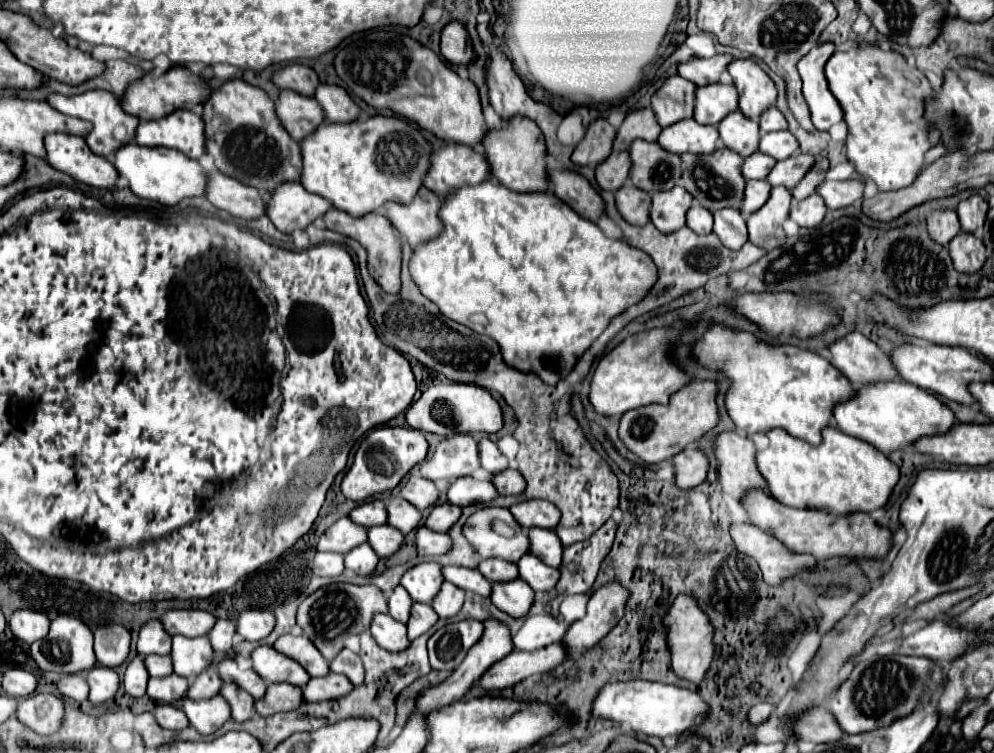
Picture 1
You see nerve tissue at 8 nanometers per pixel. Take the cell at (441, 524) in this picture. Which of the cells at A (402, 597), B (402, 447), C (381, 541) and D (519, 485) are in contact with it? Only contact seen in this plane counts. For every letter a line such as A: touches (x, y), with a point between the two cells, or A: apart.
A: apart
B: apart
C: apart
D: apart

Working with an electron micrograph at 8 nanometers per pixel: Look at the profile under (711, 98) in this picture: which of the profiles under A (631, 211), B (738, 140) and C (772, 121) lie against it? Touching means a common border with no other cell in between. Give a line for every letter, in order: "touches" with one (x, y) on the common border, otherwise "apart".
A: apart
B: touches (727, 115)
C: apart

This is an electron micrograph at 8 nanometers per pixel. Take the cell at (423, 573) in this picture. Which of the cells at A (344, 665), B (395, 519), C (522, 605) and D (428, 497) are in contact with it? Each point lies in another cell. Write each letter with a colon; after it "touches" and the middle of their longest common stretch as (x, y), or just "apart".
A: apart
B: apart
C: apart
D: apart

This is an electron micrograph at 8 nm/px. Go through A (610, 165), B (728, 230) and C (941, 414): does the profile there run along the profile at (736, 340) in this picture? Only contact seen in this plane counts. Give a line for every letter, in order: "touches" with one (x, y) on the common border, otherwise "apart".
A: apart
B: apart
C: touches (842, 403)

